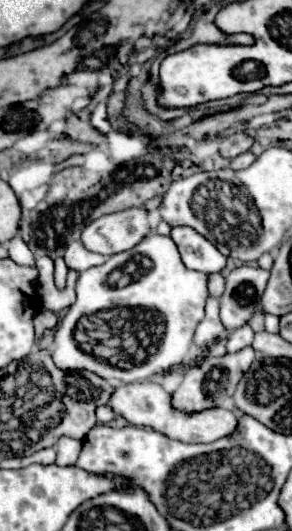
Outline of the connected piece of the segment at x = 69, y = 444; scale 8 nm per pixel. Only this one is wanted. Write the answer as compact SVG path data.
M62 437L56 445L56 463L58 465L74 465L80 451L82 451L82 443L78 439L70 439L70 437Z

